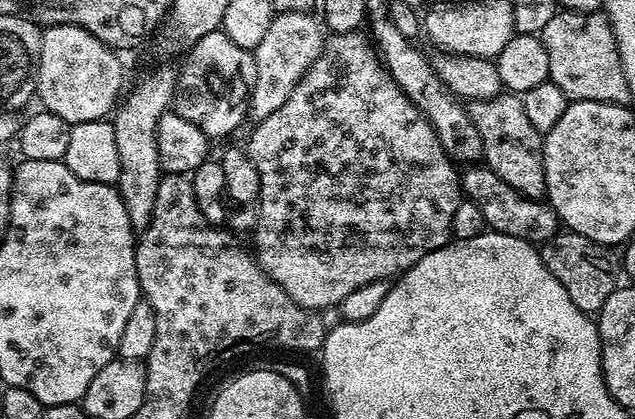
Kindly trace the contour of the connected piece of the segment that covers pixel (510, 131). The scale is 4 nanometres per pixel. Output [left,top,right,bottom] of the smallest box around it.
[470,96,544,199]

